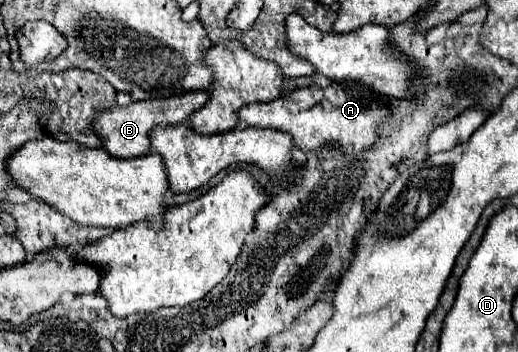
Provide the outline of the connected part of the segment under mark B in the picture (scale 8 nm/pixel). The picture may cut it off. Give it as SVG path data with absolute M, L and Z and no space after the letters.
M190 91L178 97L166 97L166 99L150 99L150 101L136 101L128 107L112 107L106 111L100 111L102 115L96 117L96 131L104 143L104 149L118 159L134 159L150 153L150 131L156 125L176 125L190 119L190 115L204 107L208 101L206 91Z

